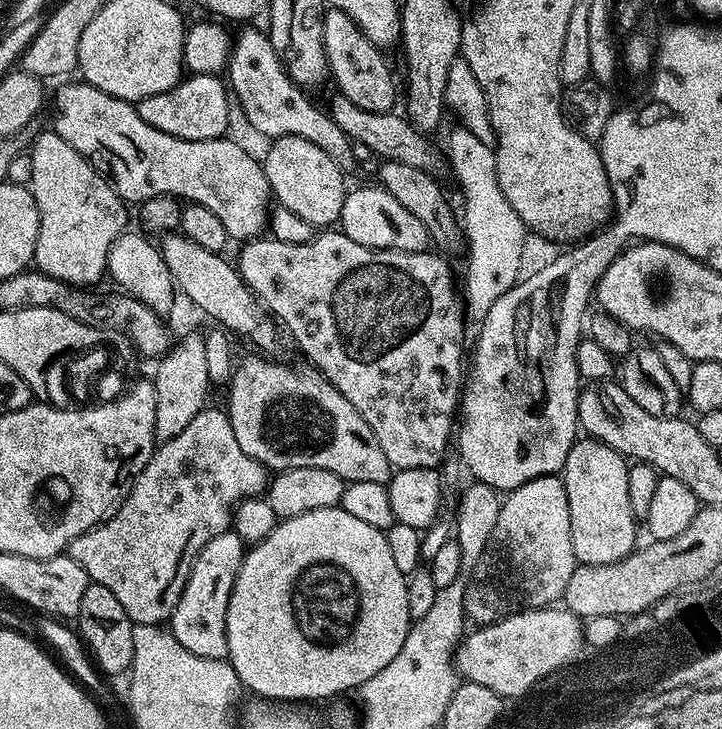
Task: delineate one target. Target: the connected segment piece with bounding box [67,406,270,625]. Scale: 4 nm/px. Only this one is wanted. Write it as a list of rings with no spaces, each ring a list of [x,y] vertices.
[[[204,407],[187,424],[186,430],[182,430],[182,434],[178,434],[178,438],[170,438],[163,441],[153,451],[152,457],[148,459],[143,470],[136,475],[136,481],[132,484],[128,497],[122,501],[120,507],[103,524],[90,529],[89,532],[82,534],[78,538],[74,538],[74,542],[68,545],[67,555],[71,556],[74,562],[78,562],[78,566],[82,566],[82,570],[86,570],[91,583],[106,586],[106,590],[110,590],[110,594],[114,594],[114,598],[118,598],[118,602],[122,602],[122,610],[126,610],[126,614],[132,620],[133,625],[163,625],[165,622],[171,621],[172,611],[178,606],[178,598],[186,586],[186,578],[192,569],[192,560],[202,550],[202,546],[206,546],[206,542],[210,542],[210,538],[218,538],[218,534],[229,531],[233,511],[240,501],[259,497],[267,489],[270,479],[269,469],[259,464],[254,458],[250,458],[250,454],[246,454],[242,450],[242,446],[238,446],[238,438],[234,438],[234,430],[230,426],[230,418],[227,411],[220,409],[219,412],[218,409],[212,407]]]

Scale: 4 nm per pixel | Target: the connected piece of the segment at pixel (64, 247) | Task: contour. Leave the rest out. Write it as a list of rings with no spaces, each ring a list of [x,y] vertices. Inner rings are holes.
[[[54,130],[44,132],[32,144],[32,181],[30,181],[32,197],[38,206],[38,218],[40,225],[38,226],[38,242],[36,243],[36,258],[34,261],[35,267],[41,272],[45,272],[50,278],[61,280],[73,286],[88,286],[84,284],[96,284],[100,279],[105,279],[108,270],[108,255],[110,254],[110,246],[114,246],[114,242],[122,235],[129,227],[128,212],[125,201],[120,199],[120,195],[111,183],[101,173],[97,172],[96,167],[86,159],[82,154],[78,154],[78,150],[74,150],[74,146],[70,146],[70,142],[66,142]]]

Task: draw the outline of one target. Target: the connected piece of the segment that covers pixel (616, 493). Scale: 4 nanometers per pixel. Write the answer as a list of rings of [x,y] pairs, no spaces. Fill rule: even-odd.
[[[591,438],[577,439],[566,455],[562,479],[570,510],[570,538],[574,542],[574,554],[580,564],[613,564],[626,558],[637,547],[634,520],[636,516],[632,511],[628,485],[629,467],[629,461],[622,454],[618,454],[618,450]]]

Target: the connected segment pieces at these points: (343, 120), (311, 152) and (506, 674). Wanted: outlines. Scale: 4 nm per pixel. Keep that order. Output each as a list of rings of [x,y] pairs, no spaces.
[[[339,94],[333,95],[334,98],[326,104],[326,111],[332,117],[332,121],[344,131],[348,139],[360,144],[364,148],[369,148],[374,155],[380,156],[381,161],[393,160],[403,162],[406,166],[414,166],[423,172],[433,174],[439,173],[438,170],[446,166],[445,157],[432,146],[429,137],[413,127],[407,115],[398,114],[399,111],[391,112],[367,112],[362,110],[362,106],[354,106],[350,98]]]
[[[277,136],[269,144],[272,145],[262,156],[262,163],[275,203],[314,226],[335,225],[342,214],[346,187],[345,173],[336,165],[334,158],[314,146],[314,142],[306,142],[306,138],[297,136]]]
[[[532,606],[529,612],[497,618],[490,624],[469,631],[456,645],[454,667],[467,683],[486,686],[501,698],[520,698],[531,690],[533,681],[548,672],[582,644],[582,624],[563,606]]]

